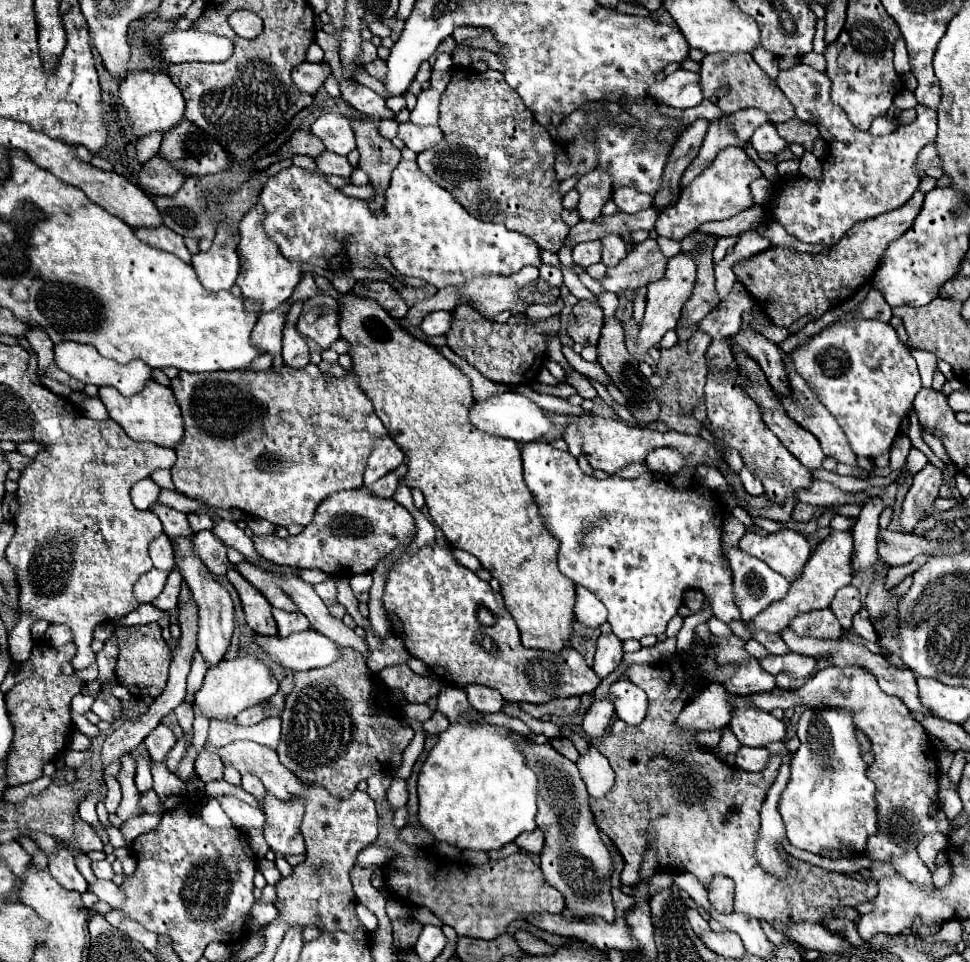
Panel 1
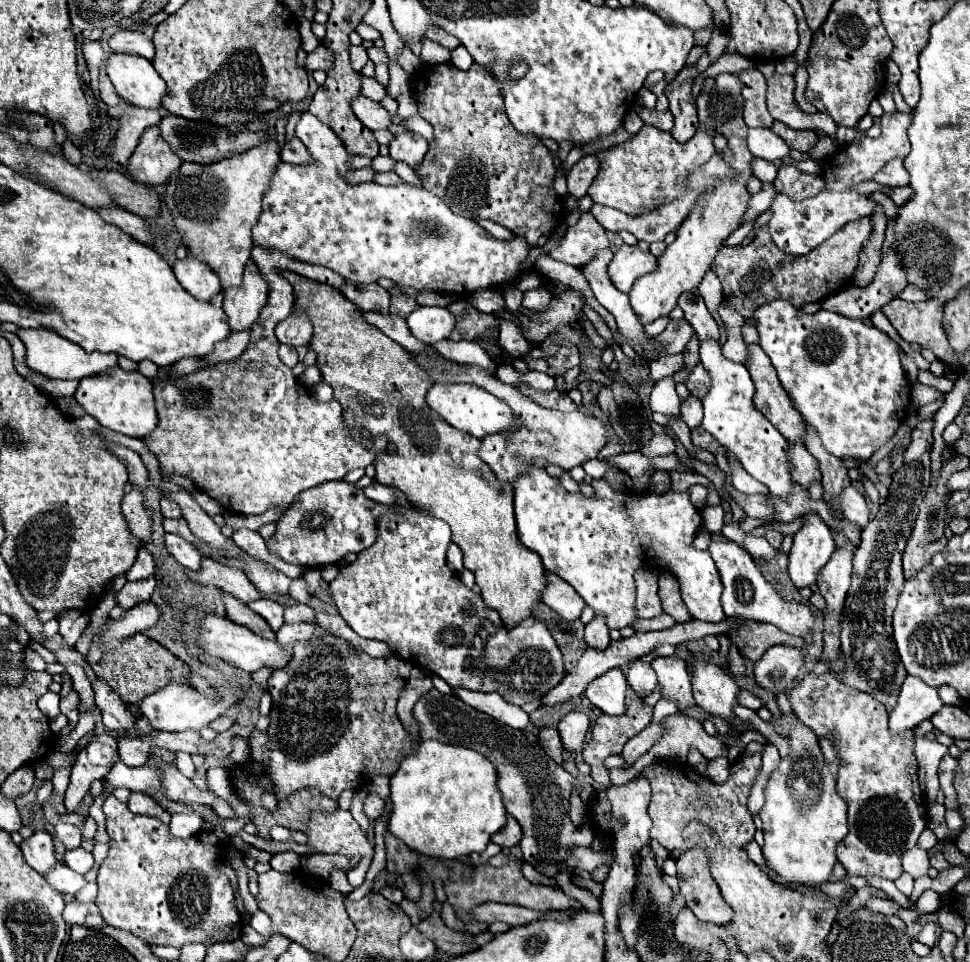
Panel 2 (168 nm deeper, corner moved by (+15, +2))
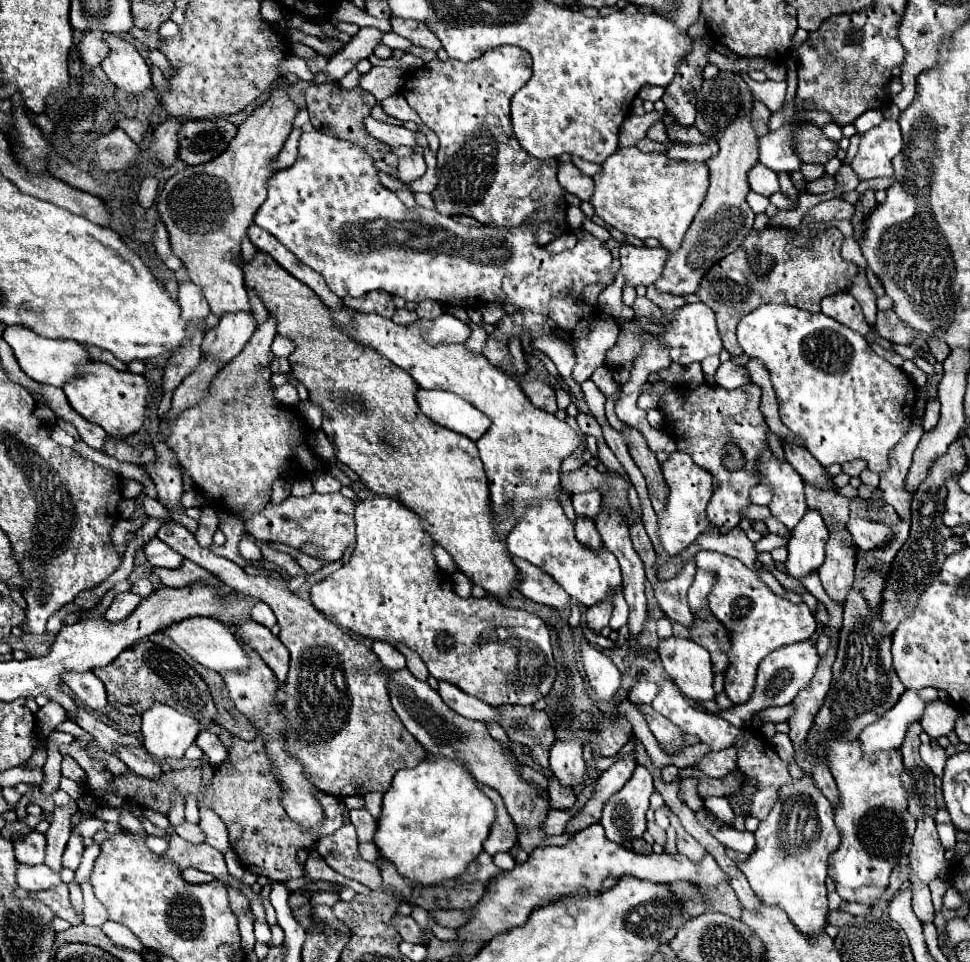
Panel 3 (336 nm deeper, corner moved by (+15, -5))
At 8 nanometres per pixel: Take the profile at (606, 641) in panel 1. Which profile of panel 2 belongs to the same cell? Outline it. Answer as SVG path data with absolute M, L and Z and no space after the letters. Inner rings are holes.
M596 616L590 624L586 624L586 644L590 648L596 648L596 650L608 648L610 636L608 636L608 626L606 626L604 618Z

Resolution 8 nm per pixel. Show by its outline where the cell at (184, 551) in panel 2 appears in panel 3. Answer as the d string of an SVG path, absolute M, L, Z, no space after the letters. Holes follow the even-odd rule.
M158 537L150 539L144 545L144 555L152 567L170 567L170 569L176 569L176 565L180 565L180 561L184 559L182 555L172 551L166 543L162 543Z

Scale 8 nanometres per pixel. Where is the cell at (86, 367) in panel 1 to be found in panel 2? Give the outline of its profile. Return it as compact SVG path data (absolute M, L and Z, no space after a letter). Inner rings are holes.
M18 330L20 340L26 346L26 364L30 370L46 376L46 378L60 378L60 380L82 380L86 376L100 376L108 374L108 370L114 370L118 366L116 354L100 354L100 352L84 352L74 342L68 342L66 338L60 338L56 332L50 330Z

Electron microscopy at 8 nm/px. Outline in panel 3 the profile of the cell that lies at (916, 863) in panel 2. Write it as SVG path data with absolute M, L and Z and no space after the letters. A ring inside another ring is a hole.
M916 885L914 899L912 899L912 907L914 907L916 917L922 923L932 923L934 921L934 907L932 907L932 899L930 899L928 885Z

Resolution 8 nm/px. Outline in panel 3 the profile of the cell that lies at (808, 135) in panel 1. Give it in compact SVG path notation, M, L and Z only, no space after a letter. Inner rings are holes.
M804 123L796 127L794 139L798 145L798 155L804 163L820 163L824 165L828 159L836 157L838 143L830 141L820 127L812 123Z

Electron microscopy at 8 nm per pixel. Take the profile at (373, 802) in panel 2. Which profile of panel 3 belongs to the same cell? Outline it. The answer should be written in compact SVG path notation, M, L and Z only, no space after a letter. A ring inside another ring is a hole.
M352 809L350 821L356 827L358 841L372 841L374 833L376 833L376 819L366 809Z

